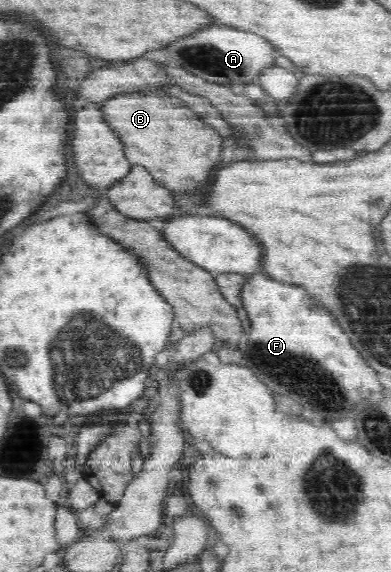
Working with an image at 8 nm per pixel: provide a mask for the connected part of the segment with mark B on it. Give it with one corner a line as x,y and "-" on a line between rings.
151,91
121,93
119,96
107,99
98,107
104,114
105,121
123,140
125,157
131,165
141,165
147,168
159,185
171,191
191,193
191,191
201,191
209,187
211,175
217,169
217,163
221,161
221,146
224,139
215,129
211,129
205,123
203,123
203,133
201,133
201,119
191,111
191,108
181,103
181,99
171,97
166,93

